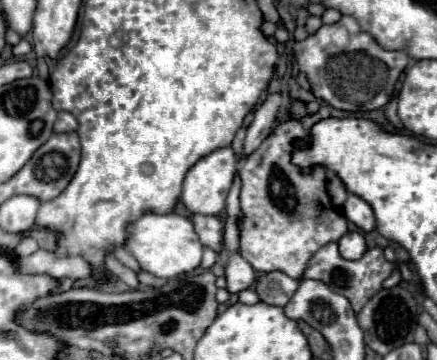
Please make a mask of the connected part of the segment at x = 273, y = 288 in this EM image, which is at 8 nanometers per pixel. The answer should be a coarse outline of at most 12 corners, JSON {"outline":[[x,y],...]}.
{"outline":[[282,271],[256,281],[264,303],[284,307],[300,285]]}

